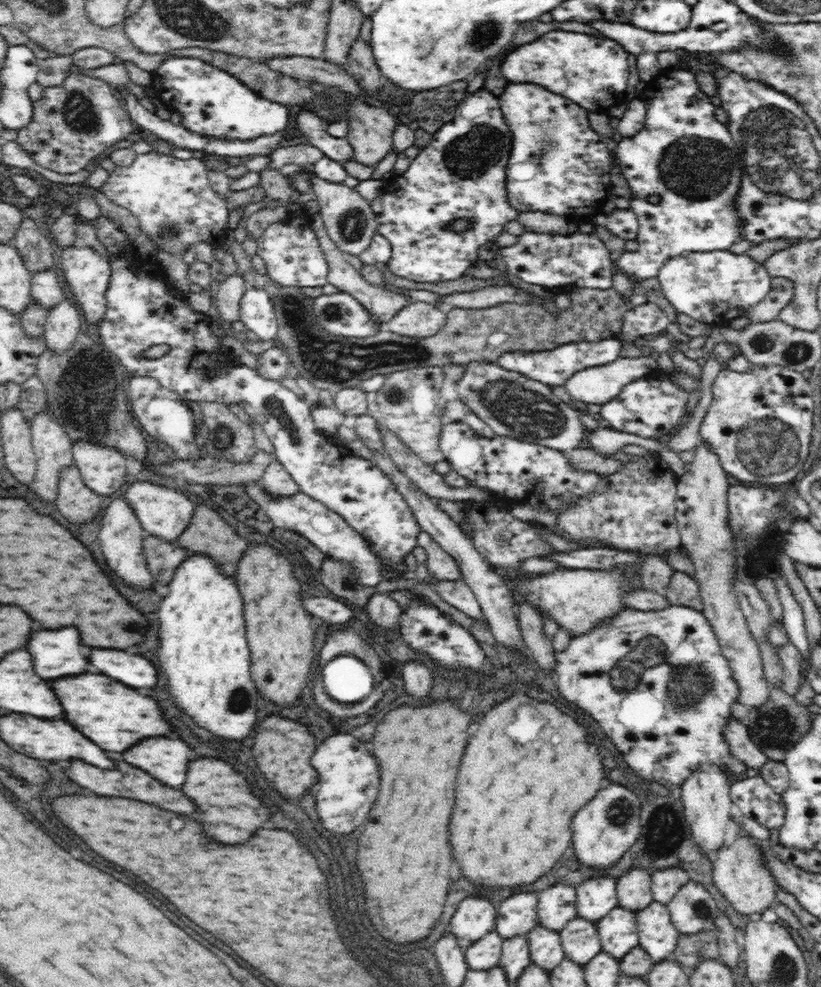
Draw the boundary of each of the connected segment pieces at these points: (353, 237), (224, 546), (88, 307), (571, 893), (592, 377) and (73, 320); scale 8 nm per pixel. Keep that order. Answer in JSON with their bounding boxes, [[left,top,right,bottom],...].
[[301,167,377,256],[177,502,248,576],[60,245,111,325],[538,884,576,932],[564,355,658,404],[44,300,82,353]]

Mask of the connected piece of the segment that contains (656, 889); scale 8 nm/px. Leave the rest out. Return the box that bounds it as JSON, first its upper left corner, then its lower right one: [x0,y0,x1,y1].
[652,868,691,904]

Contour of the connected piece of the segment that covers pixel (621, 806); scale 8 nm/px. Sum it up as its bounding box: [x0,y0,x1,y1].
[572,784,640,868]

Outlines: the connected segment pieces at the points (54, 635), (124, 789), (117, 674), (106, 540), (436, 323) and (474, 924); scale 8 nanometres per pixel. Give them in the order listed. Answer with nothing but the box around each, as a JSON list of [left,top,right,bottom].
[[28,628,90,678],[66,760,198,814],[92,650,158,688],[100,498,153,588],[386,301,446,338],[452,896,496,948]]

